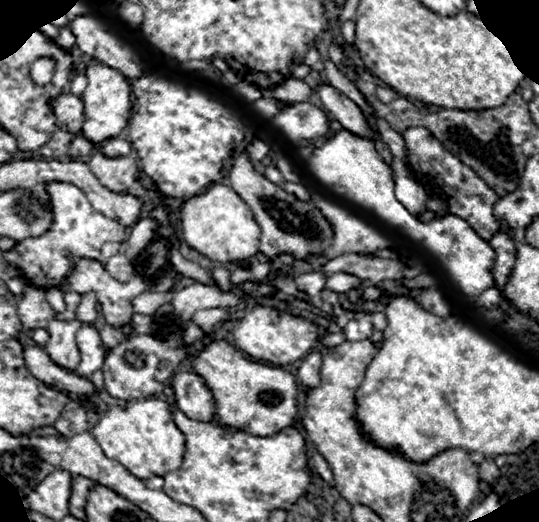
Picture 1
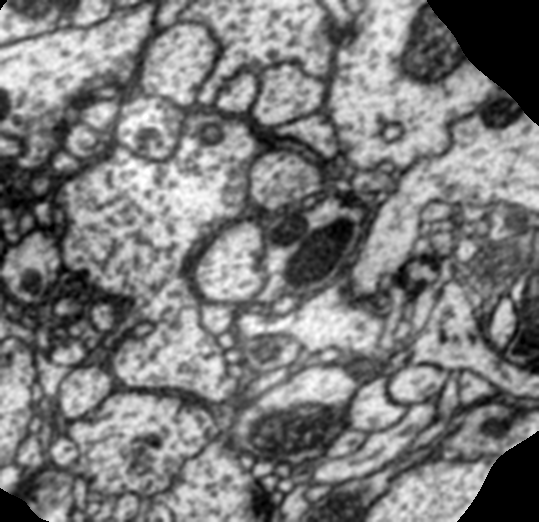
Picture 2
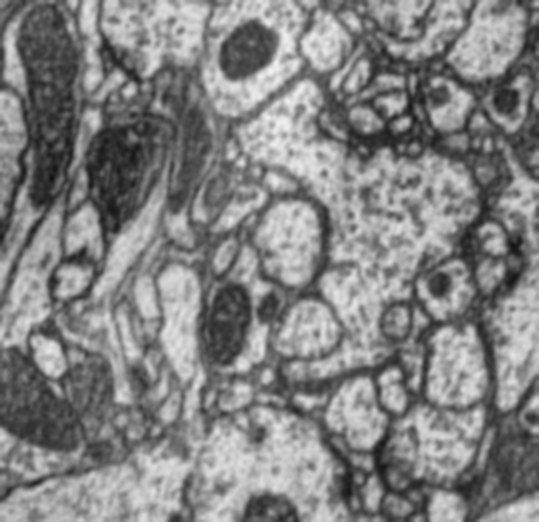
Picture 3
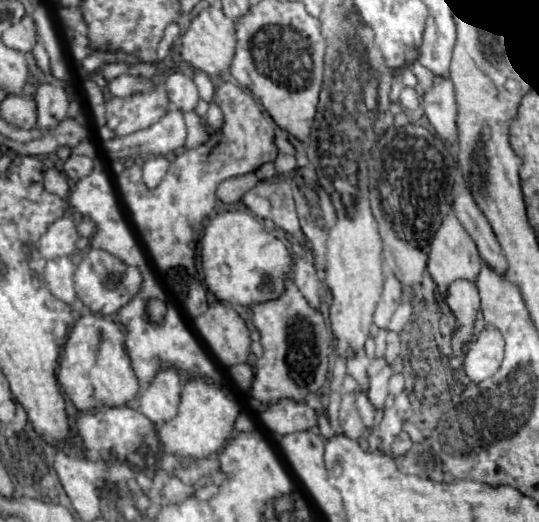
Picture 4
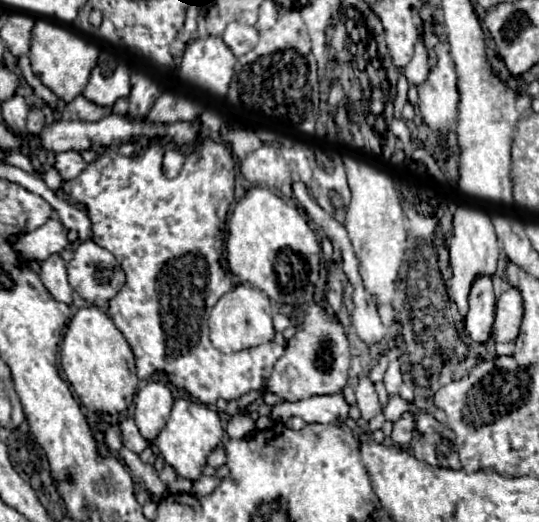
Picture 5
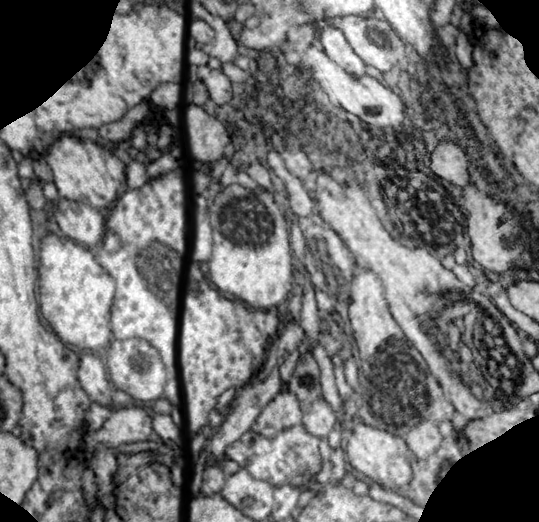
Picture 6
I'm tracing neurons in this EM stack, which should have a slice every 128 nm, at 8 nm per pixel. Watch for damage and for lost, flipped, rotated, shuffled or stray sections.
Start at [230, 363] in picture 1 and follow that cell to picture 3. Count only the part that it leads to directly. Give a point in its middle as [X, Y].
[353, 412]

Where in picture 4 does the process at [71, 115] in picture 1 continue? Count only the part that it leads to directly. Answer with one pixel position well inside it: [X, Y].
[184, 94]

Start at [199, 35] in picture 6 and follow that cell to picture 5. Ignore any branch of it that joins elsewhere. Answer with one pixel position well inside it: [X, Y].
[402, 434]

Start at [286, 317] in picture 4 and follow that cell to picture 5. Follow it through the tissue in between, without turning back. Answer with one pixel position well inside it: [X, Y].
[317, 360]

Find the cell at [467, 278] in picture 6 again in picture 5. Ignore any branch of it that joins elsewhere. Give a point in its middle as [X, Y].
[402, 88]

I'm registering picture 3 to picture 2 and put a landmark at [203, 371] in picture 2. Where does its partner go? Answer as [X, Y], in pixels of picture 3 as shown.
[250, 134]

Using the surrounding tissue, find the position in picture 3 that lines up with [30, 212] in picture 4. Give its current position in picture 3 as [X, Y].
[520, 218]

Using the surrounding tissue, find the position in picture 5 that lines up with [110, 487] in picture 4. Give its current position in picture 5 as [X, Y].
[106, 482]

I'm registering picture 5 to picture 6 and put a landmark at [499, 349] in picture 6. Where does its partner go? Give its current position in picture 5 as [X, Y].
[375, 44]

